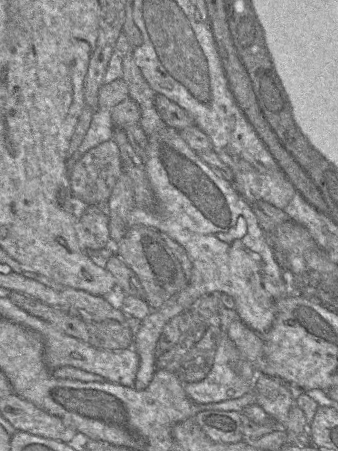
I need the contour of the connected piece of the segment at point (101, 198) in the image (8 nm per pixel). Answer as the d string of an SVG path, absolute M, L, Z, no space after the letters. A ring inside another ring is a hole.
M113 139L88 150L70 169L70 190L83 205L106 206L122 174L122 161Z

